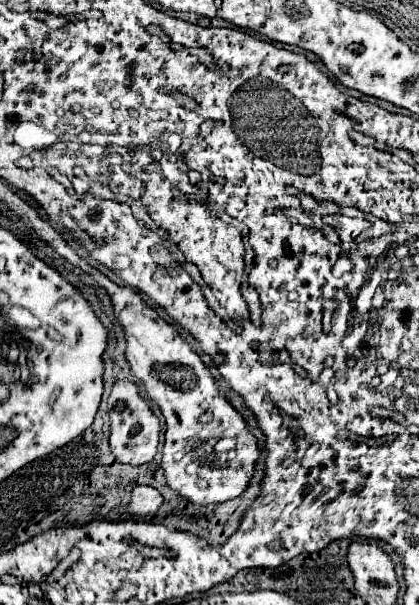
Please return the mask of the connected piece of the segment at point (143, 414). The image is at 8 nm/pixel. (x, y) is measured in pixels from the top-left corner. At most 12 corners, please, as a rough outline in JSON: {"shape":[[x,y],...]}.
{"shape":[[131,379],[107,399],[115,459],[149,463],[159,419]]}

